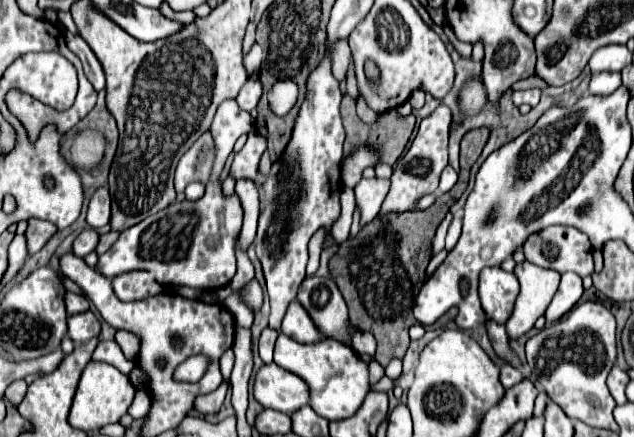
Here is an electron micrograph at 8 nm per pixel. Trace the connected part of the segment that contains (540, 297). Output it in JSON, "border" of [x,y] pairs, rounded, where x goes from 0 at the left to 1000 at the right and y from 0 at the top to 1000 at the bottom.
{"border":[[[838,600],[815,604],[812,627],[819,636],[822,668],[800,741],[803,773],[819,773],[841,751],[844,732],[860,719],[860,705],[872,686],[872,673],[879,668],[885,641],[882,622],[844,609]]]}

